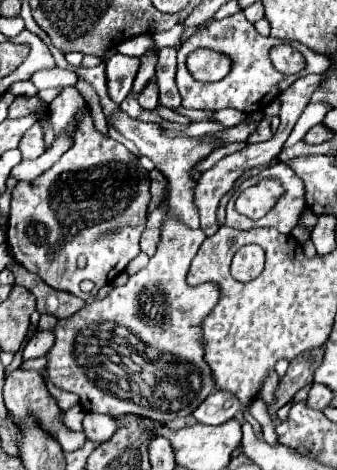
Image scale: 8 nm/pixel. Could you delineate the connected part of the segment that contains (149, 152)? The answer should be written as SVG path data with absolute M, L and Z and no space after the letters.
M118 112L116 118L114 118L114 126L122 132L124 138L132 140L140 154L148 156L156 168L168 178L168 202L170 202L170 210L174 216L178 216L180 222L184 222L188 228L198 228L198 208L194 204L194 188L196 188L196 182L192 178L192 168L202 162L212 150L214 146L210 144L202 144L198 140L192 140L192 138L186 138L186 136L166 136L162 126L160 124L146 124L146 122L138 122L138 120L132 120L126 112Z

